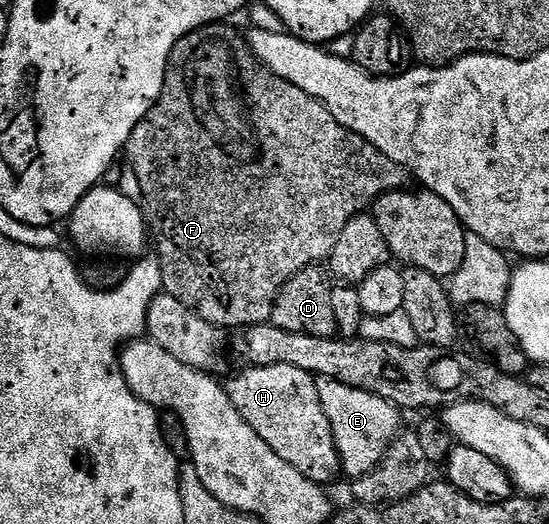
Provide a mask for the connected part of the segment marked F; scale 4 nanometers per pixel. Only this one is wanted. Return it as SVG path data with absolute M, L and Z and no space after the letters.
M231 23L207 25L196 33L181 38L175 45L171 61L167 64L167 82L163 94L145 115L145 119L137 123L133 135L127 140L125 157L131 160L131 169L139 180L139 189L147 196L147 201L155 212L155 218L150 218L149 225L154 236L155 233L159 236L157 260L163 272L165 292L185 303L185 307L192 309L201 319L217 327L268 324L285 283L289 283L289 279L293 279L293 275L303 269L326 262L337 247L337 239L341 239L341 231L345 231L345 223L349 223L349 219L366 214L384 193L405 189L409 185L409 174L405 166L391 161L389 155L385 155L373 143L346 129L323 102L313 99L313 95L263 65L252 51L250 40L244 34L242 37Z

